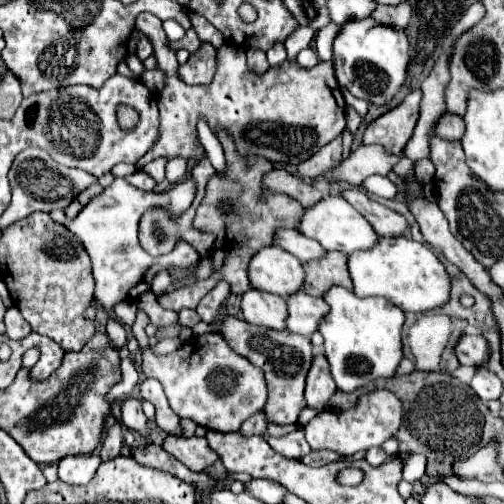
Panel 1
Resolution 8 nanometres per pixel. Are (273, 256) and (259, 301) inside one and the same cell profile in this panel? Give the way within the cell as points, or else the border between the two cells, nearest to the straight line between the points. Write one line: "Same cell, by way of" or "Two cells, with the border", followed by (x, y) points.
Two cells, with the border (251, 288), (256, 288), (260, 291), (281, 295), (282, 297), (287, 298)

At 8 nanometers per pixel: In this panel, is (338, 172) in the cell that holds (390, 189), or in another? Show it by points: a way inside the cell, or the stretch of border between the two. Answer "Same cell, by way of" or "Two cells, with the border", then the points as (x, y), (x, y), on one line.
Two cells, with the border (359, 187), (368, 177), (371, 177), (372, 175), (378, 174), (387, 176)

